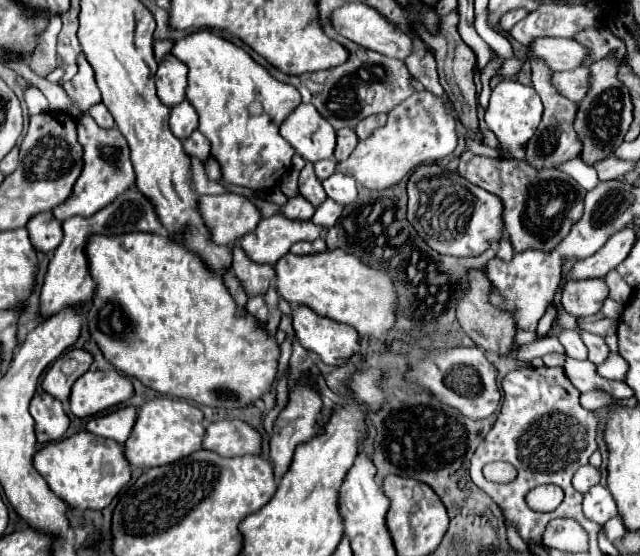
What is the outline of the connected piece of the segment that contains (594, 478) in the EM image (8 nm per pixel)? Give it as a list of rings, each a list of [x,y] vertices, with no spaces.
[[[585,465],[585,467],[581,467],[581,469],[573,475],[571,485],[573,485],[573,489],[575,489],[577,493],[585,493],[585,491],[589,491],[589,487],[597,485],[599,479],[601,479],[599,469],[595,469],[595,467],[591,467],[591,465]]]

